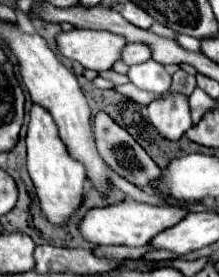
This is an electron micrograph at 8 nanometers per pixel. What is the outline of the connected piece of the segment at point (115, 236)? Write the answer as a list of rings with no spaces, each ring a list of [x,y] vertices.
[[[122,201],[118,205],[88,211],[84,221],[80,223],[80,231],[84,239],[94,245],[140,247],[140,245],[148,245],[164,229],[180,223],[186,215],[188,215],[186,205],[148,205],[148,203],[138,203],[138,201]]]

